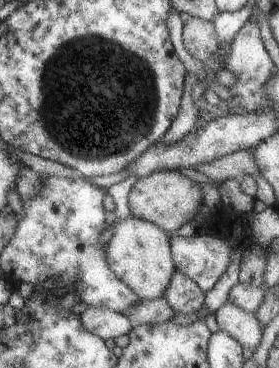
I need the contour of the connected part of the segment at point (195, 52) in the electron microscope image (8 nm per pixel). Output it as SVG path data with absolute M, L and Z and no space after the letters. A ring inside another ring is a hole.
M190 17L181 28L181 40L184 48L203 63L216 52L218 40L212 21Z

